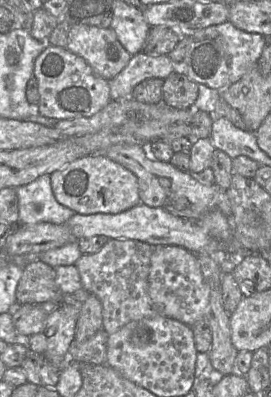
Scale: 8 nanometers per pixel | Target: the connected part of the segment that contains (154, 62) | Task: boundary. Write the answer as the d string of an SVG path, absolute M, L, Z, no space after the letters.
M141 51L131 57L128 65L110 83L111 100L131 97L134 88L149 78L166 79L178 65L169 55L153 56Z

